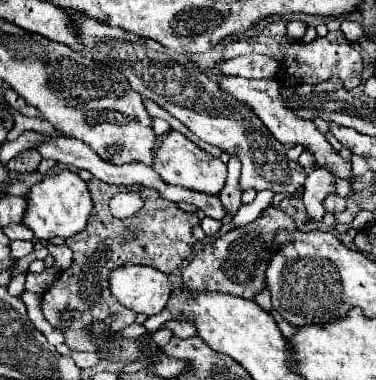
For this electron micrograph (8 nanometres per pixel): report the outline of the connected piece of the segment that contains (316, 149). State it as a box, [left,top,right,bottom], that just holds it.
[219,76,353,180]

